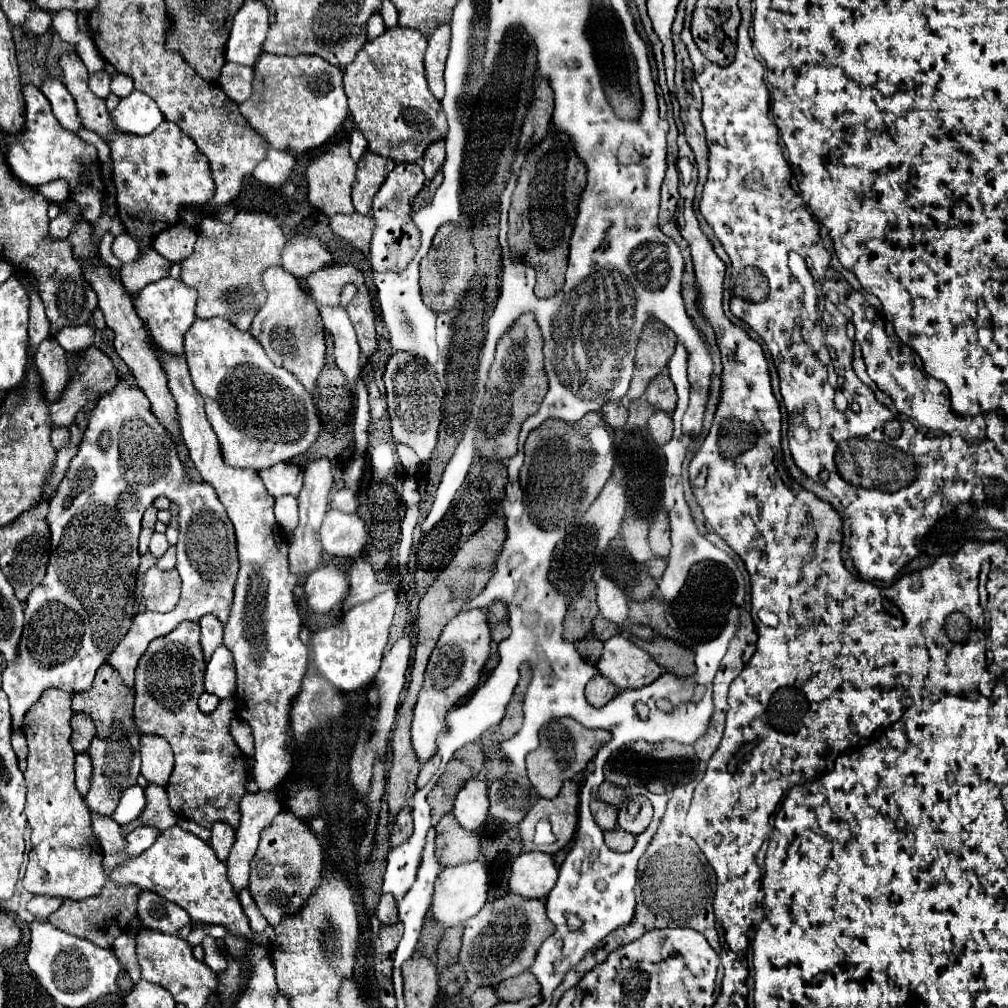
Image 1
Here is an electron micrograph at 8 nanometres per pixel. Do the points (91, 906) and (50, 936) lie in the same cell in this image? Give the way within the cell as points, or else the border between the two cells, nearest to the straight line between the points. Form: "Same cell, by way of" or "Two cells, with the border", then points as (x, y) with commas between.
Two cells, with the border (48, 920), (54, 927), (70, 933), (70, 935), (81, 937), (104, 949), (112, 948)

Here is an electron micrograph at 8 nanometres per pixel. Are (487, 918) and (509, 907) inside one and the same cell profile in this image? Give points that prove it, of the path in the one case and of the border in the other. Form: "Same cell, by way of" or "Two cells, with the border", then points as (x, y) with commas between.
Same cell, by way of (496, 910)

